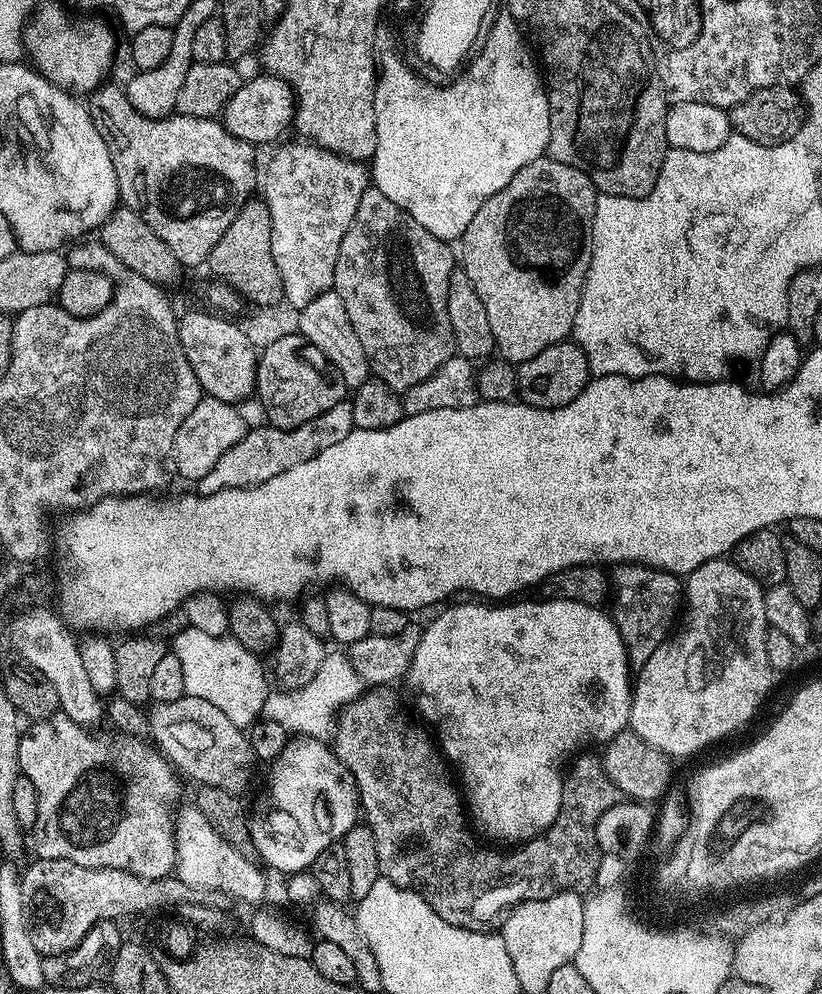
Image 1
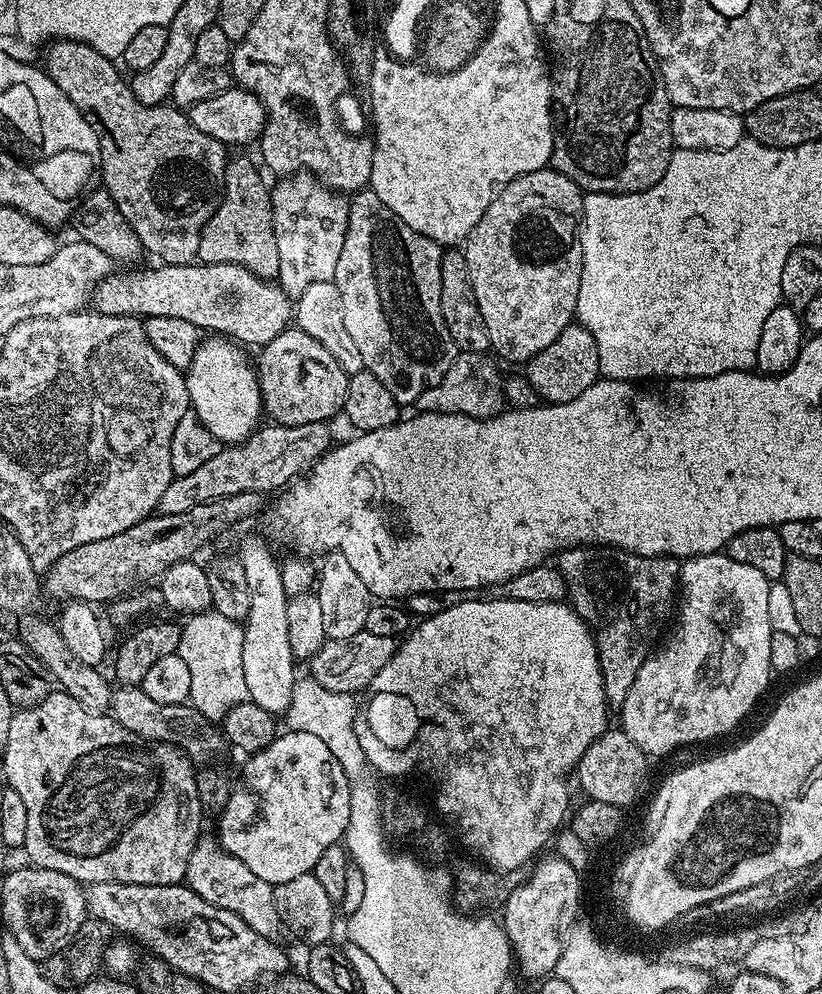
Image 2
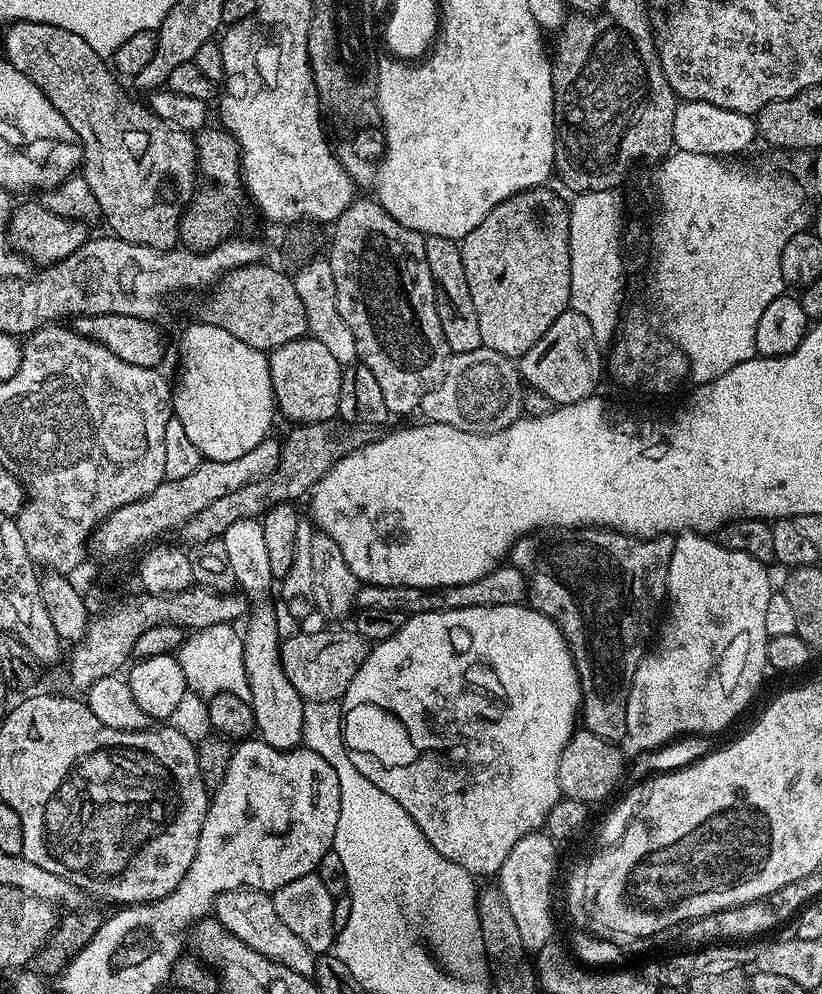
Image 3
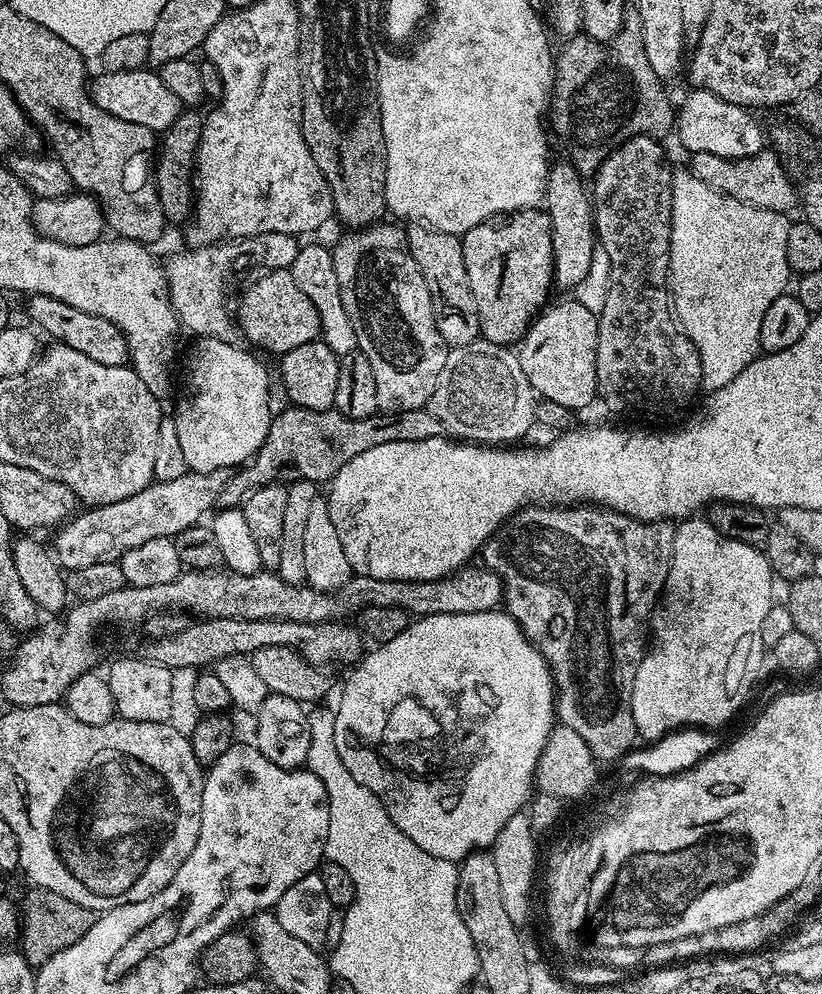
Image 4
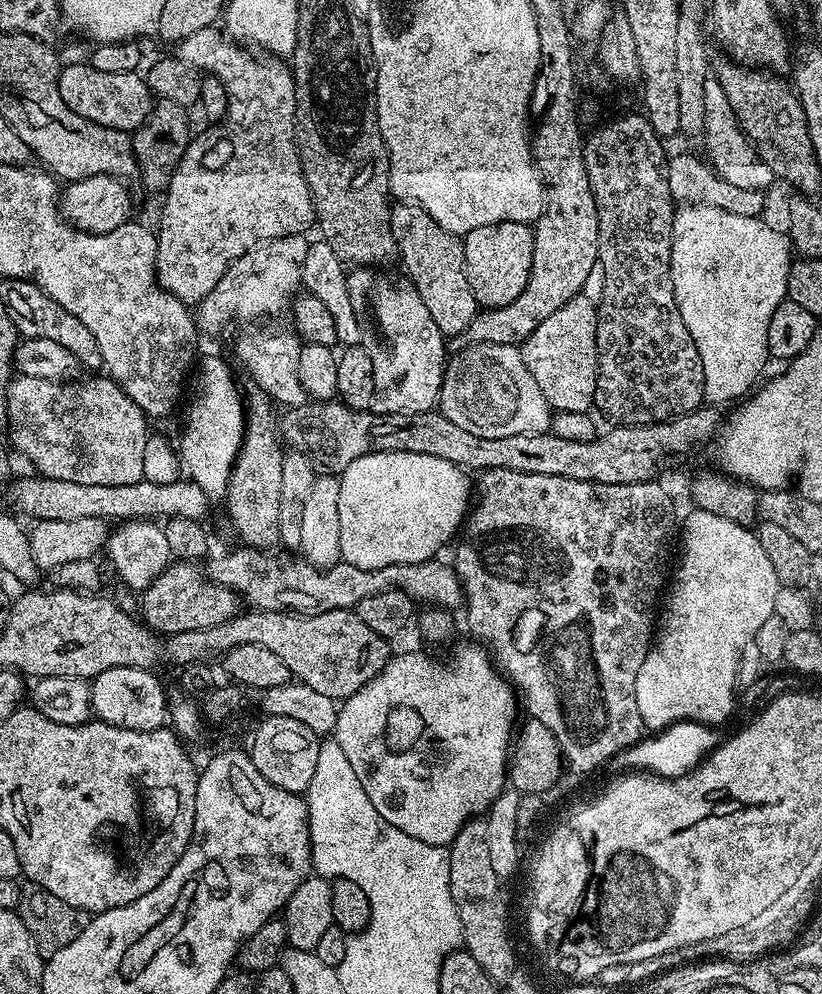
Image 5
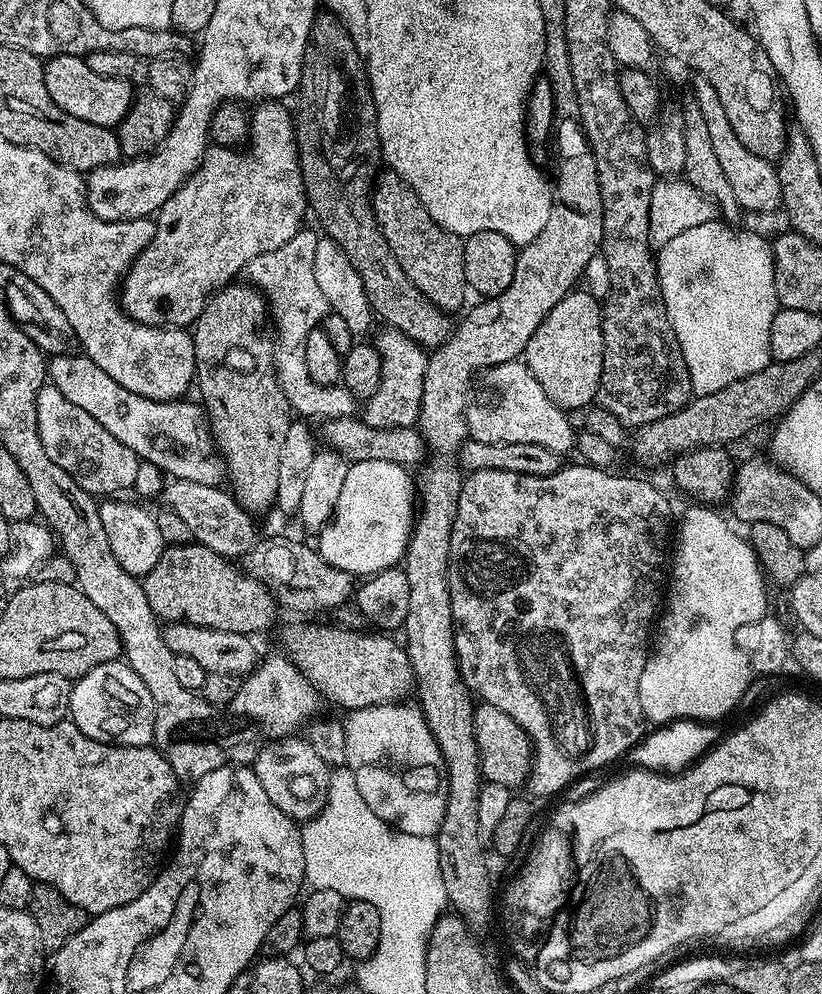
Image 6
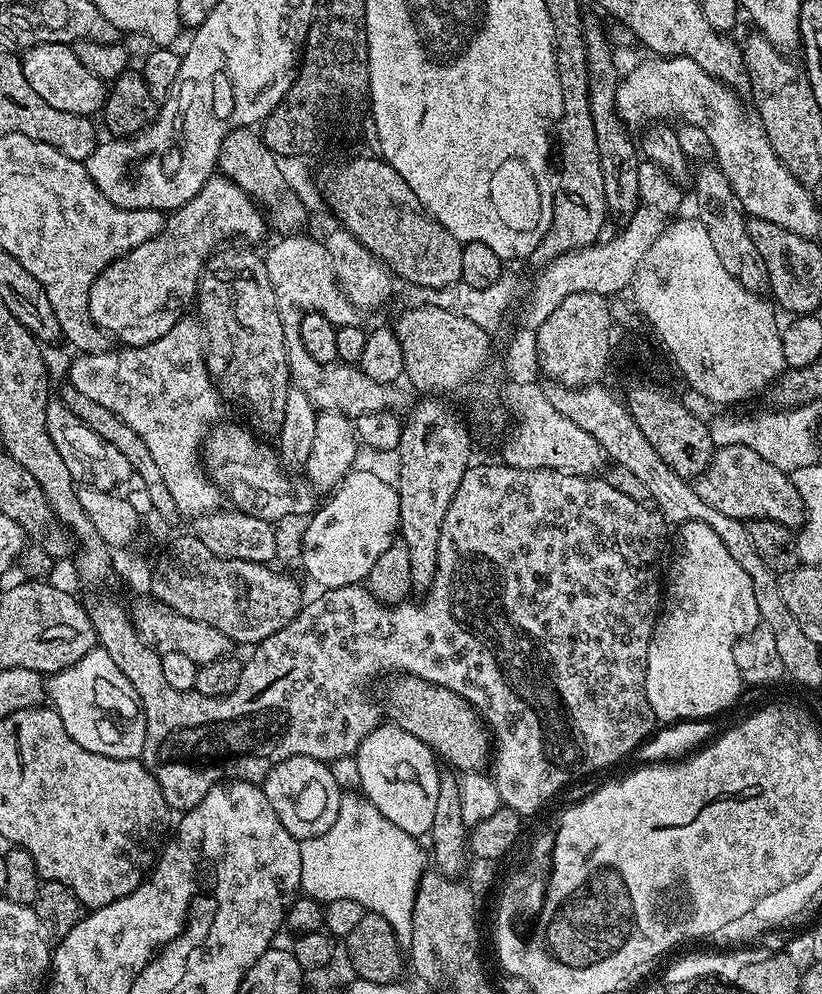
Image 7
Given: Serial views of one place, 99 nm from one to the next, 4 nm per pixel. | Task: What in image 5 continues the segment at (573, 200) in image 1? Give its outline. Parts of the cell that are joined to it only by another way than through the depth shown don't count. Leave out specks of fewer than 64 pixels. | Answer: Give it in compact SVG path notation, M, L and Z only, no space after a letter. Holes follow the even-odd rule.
M498 222L490 226L478 226L463 233L462 239L466 278L481 309L506 306L514 302L514 298L518 298L522 290L526 290L536 241L533 229L529 225L522 222Z

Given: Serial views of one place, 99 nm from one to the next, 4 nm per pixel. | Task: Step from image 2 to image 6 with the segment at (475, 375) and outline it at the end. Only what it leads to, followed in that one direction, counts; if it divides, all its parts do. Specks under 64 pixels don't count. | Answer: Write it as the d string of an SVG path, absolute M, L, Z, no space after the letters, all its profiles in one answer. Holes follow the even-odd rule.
M520 360L502 362L487 369L484 376L484 393L480 401L469 403L466 419L471 439L487 444L514 444L532 442L534 446L546 446L561 454L573 451L577 433L572 432L572 424L567 420L565 409L552 401L538 386L538 378Z

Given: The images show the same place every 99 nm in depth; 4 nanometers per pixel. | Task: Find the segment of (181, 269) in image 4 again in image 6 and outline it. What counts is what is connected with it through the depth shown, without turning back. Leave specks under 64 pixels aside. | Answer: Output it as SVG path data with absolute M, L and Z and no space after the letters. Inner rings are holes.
M302 230L294 234L290 242L278 246L278 250L266 250L266 254L258 254L258 258L251 260L246 269L247 283L264 293L274 321L274 336L278 341L274 348L276 377L282 386L282 394L286 394L286 402L290 402L297 417L317 422L353 415L358 408L358 401L348 388L319 384L308 379L304 340L310 330L319 325L330 311L326 294L322 294L322 289L314 278L314 250L318 250L320 239L317 233Z

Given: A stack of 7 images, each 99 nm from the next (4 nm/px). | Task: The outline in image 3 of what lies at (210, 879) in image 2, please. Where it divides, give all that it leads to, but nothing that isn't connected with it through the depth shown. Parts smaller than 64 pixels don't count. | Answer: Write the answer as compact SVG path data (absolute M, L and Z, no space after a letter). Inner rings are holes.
M251 890L223 892L215 902L214 916L227 932L234 934L242 942L246 942L246 946L250 946L250 950L258 950L258 954L286 966L294 974L311 977L315 973L316 953L309 950L306 943L302 942L278 918L277 911L274 910L274 902L269 893Z

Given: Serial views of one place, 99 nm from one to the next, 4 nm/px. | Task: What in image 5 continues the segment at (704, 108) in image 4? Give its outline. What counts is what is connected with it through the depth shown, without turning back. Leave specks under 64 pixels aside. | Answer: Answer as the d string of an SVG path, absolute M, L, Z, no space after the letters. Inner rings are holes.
M714 78L706 82L706 112L704 114L704 131L702 141L708 147L707 159L721 180L731 182L733 186L768 190L774 184L770 166L762 162L762 158L752 149L752 144L744 137L740 123L730 110L730 102L726 102L726 94L722 86Z

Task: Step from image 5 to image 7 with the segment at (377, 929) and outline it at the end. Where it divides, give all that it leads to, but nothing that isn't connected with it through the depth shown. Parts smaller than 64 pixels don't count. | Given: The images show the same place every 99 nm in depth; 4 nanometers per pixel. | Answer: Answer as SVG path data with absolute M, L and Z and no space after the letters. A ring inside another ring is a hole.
M363 794L341 795L338 806L338 818L334 818L334 826L326 830L326 834L311 836L300 846L302 858L302 878L300 892L311 896L313 900L329 902L334 899L349 899L374 914L382 914L386 922L396 931L396 939L406 942L412 937L412 919L414 918L414 902L416 891L420 889L420 879L426 871L426 852L420 849L421 841L417 837L398 829L393 822L383 817Z

